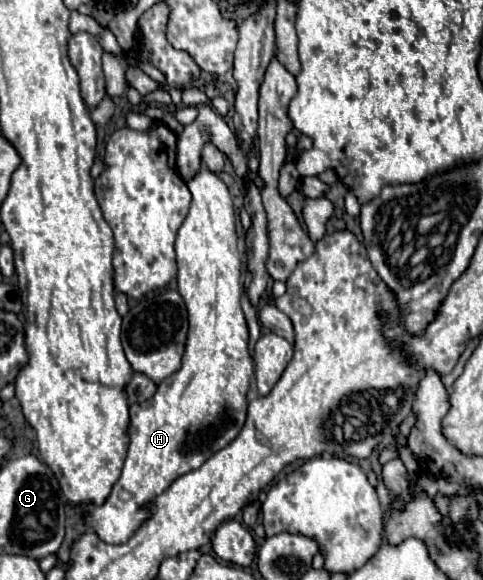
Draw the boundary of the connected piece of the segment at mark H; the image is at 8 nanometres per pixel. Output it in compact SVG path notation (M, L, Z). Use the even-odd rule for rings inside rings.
M201 166L199 172L187 180L187 188L193 196L191 208L187 218L183 220L175 252L177 252L177 266L179 266L179 294L183 296L189 312L189 336L183 354L183 366L165 378L155 396L143 404L131 404L131 444L127 450L127 458L121 470L119 480L115 482L111 496L103 506L87 506L85 522L109 544L127 542L137 526L149 516L147 504L151 498L161 494L173 480L187 474L189 470L199 468L207 462L213 454L223 450L237 434L241 432L245 418L247 418L247 394L251 388L253 378L253 356L249 352L249 328L241 310L241 258L237 250L237 216L233 208L231 194L227 186L219 180L215 172Z

